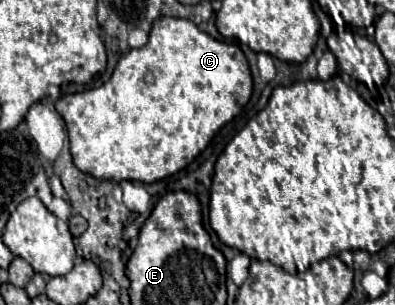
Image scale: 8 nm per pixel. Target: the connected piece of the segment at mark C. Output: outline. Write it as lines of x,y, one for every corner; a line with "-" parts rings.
159,17
149,33
149,43
123,55
105,85
67,95
55,103
55,109
67,125
77,169
105,181
155,183
185,169
209,145
221,129
221,121
229,123
243,111
251,91
251,71
237,45
209,37
193,21

